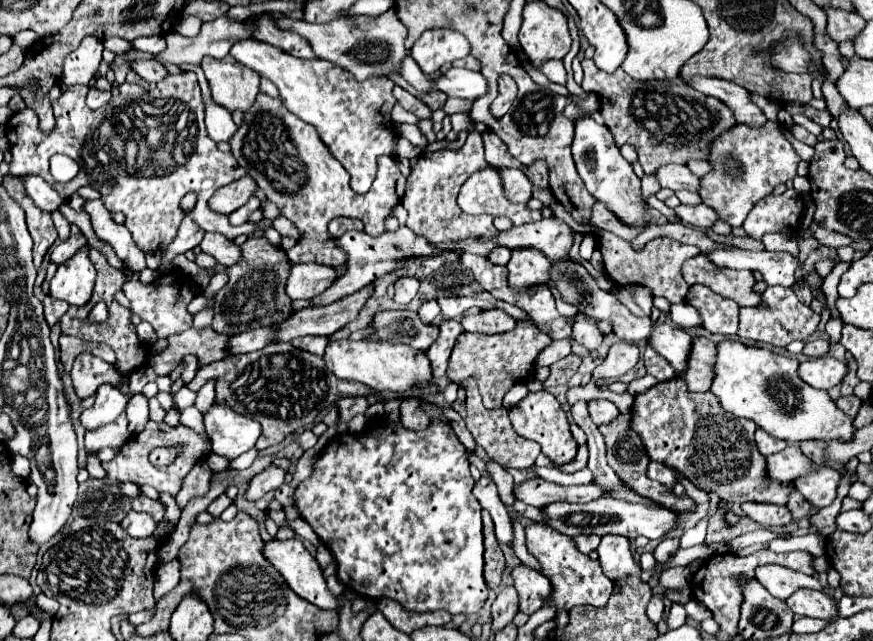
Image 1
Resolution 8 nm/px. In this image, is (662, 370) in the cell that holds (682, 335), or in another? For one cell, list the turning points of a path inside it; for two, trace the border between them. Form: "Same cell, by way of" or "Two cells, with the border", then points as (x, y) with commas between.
Two cells, with the border (648, 345), (670, 362), (678, 376)

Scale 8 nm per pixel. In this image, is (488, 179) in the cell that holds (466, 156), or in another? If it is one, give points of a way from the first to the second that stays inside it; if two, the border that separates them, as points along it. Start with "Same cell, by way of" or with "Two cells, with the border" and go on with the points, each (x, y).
Two cells, with the border (489, 166), (485, 170), (472, 174), (464, 182), (459, 191), (457, 203), (466, 214), (472, 216), (492, 215), (493, 219)

